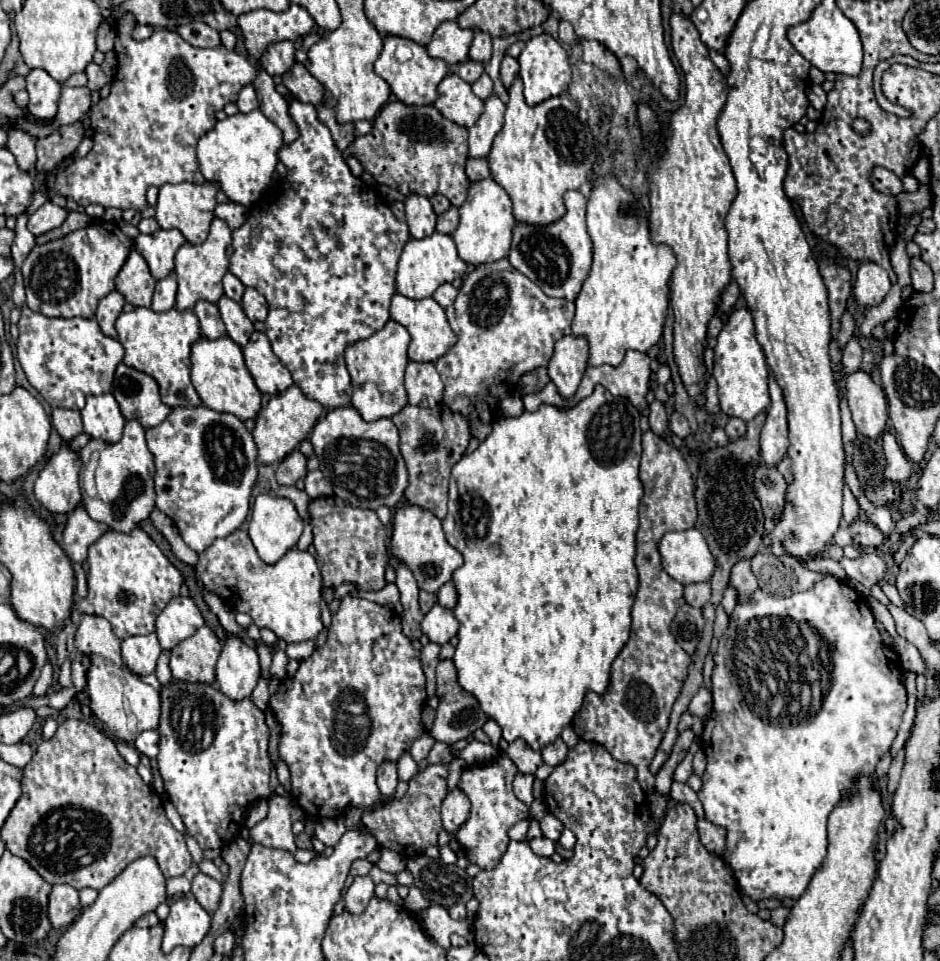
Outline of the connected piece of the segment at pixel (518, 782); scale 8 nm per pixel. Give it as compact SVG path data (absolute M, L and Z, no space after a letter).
M517 774L515 776L515 782L513 782L513 790L515 790L515 796L519 800L523 800L525 804L531 804L533 802L533 780L535 780L535 774Z

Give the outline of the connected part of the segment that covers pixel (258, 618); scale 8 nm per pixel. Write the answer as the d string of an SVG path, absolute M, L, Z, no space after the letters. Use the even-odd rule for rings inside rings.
M235 530L225 538L217 538L199 554L197 578L203 590L217 594L237 612L249 614L259 628L269 628L277 638L291 642L315 640L323 630L321 622L321 570L317 558L299 548L291 548L275 564L265 564L245 530ZM253 564L253 572L249 566Z

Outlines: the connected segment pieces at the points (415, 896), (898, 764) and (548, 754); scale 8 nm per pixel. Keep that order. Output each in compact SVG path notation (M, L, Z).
M411 886L411 892L409 892L409 896L405 898L405 904L403 904L403 906L405 906L409 912L419 914L421 910L425 910L425 908L429 908L429 906L433 906L433 904L431 904L429 898L423 896L423 892L421 892L419 888Z
M907 742L903 744L903 748L897 752L895 760L891 762L891 768L889 768L889 782L887 782L887 794L891 796L899 784L899 776L901 776L901 770L903 770L903 760L905 760L905 746Z
M561 738L553 740L551 744L547 744L543 750L541 750L541 756L543 756L543 762L549 764L549 766L557 766L559 762L563 762L563 758L567 758L567 746Z

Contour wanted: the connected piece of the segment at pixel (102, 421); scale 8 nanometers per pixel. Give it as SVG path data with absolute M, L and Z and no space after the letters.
M111 392L99 396L87 396L87 404L81 410L83 430L107 442L119 442L125 426L125 418L119 410L119 404Z

